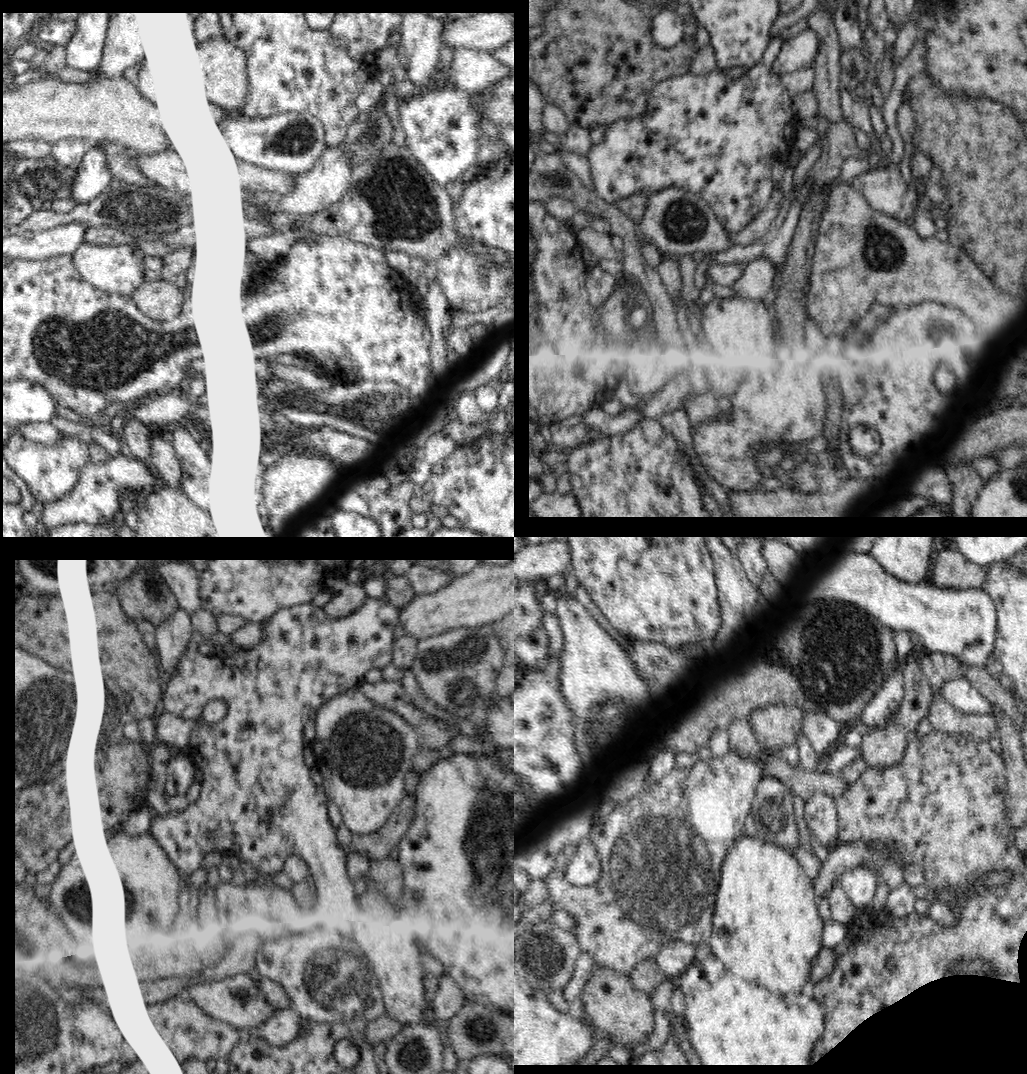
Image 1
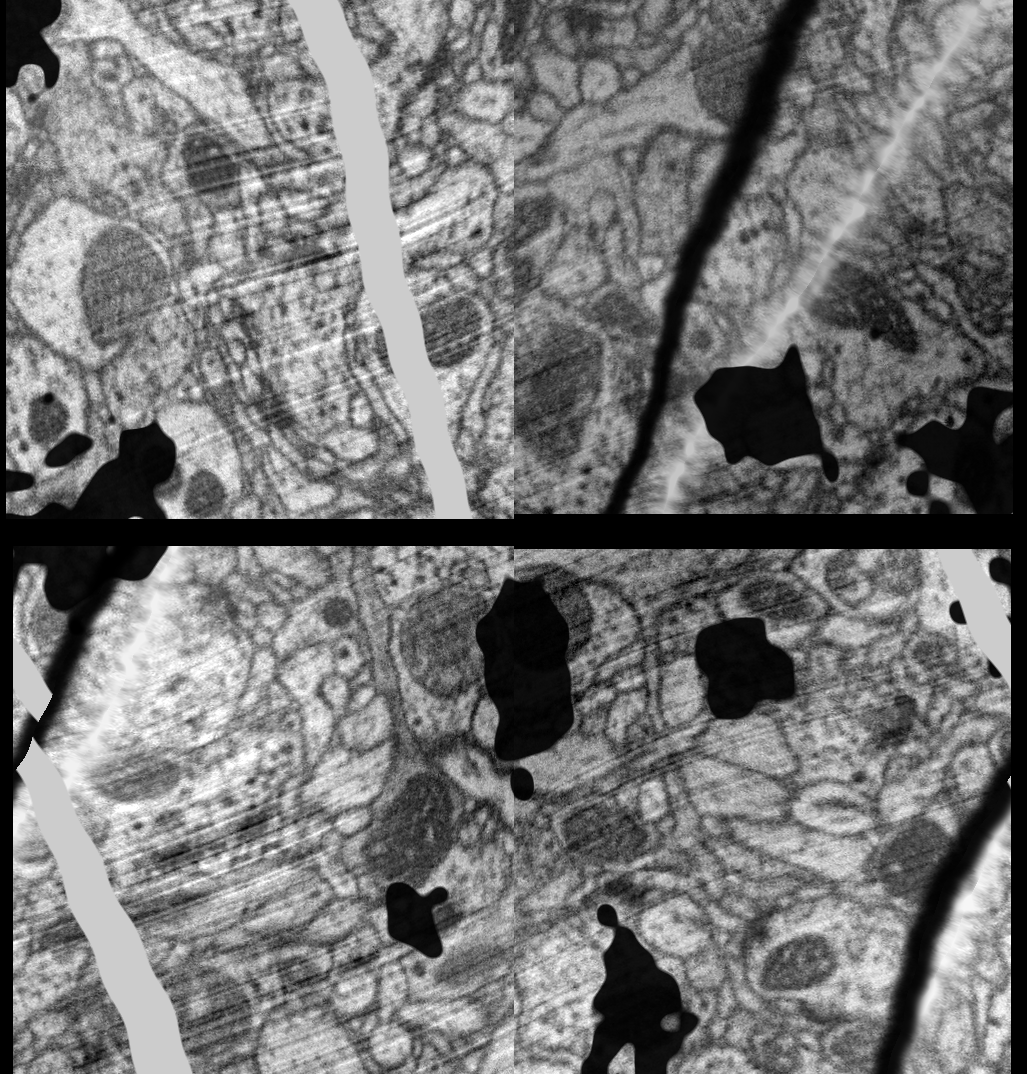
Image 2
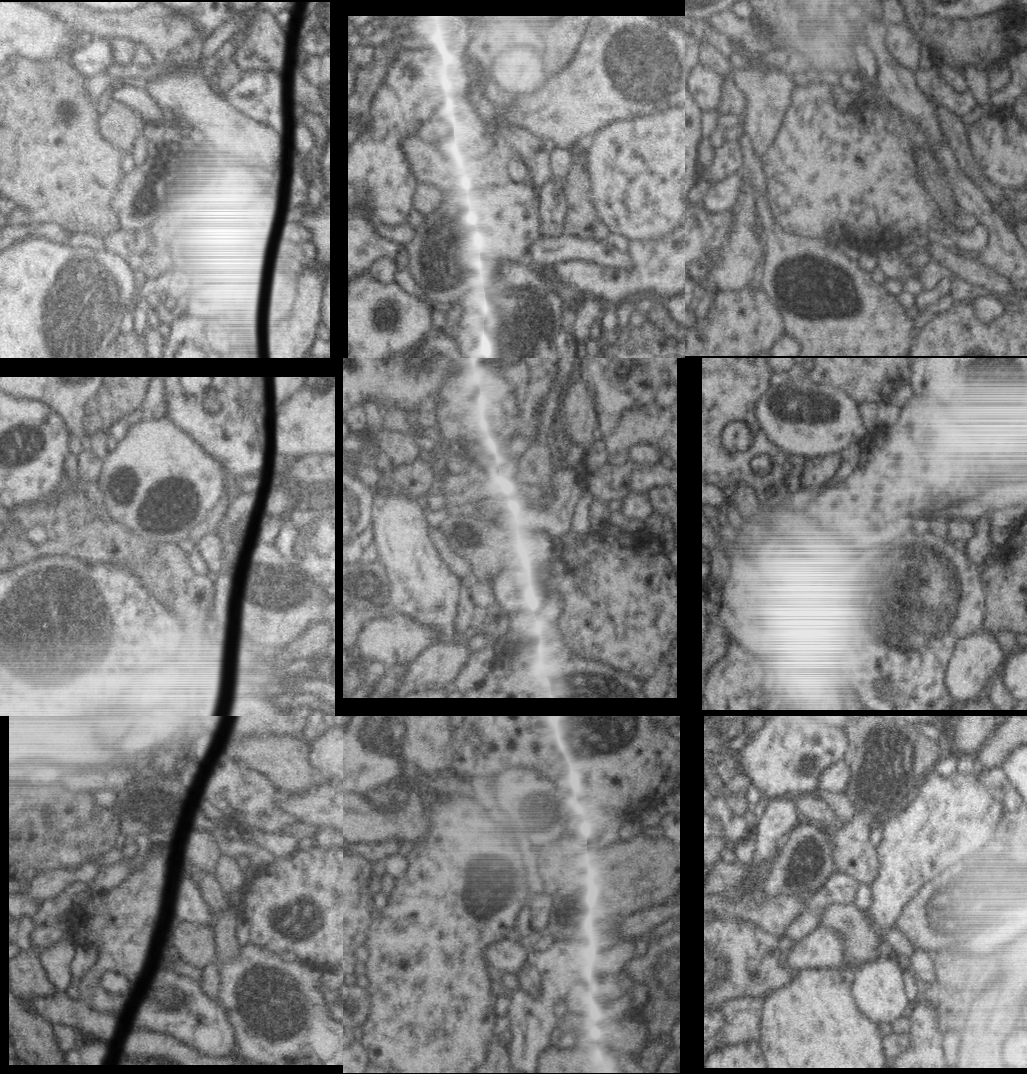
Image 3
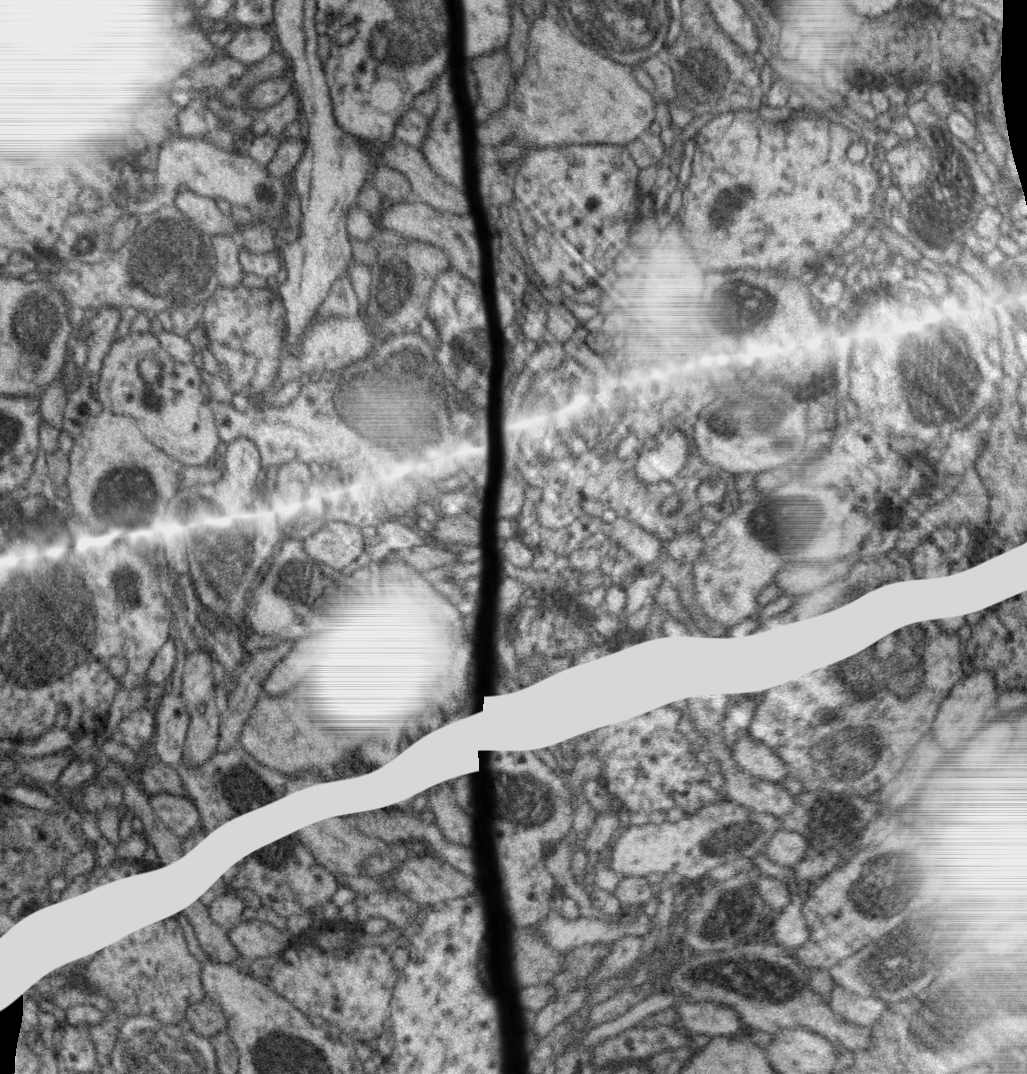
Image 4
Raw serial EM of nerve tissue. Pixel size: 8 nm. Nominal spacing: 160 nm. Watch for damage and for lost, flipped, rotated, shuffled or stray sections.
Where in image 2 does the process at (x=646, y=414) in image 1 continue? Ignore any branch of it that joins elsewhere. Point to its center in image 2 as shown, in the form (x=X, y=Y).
(x=213, y=565)

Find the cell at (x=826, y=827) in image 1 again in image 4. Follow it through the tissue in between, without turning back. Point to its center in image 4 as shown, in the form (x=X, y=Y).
(x=704, y=1018)

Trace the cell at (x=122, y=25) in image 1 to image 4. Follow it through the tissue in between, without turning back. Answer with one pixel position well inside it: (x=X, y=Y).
(x=197, y=682)

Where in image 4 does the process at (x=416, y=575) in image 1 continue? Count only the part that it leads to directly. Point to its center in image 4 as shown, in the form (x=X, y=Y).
(x=451, y=151)

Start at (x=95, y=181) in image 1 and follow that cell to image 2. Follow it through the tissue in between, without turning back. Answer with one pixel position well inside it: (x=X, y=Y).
(x=652, y=803)

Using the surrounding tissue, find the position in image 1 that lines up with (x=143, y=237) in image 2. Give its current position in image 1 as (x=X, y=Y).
(x=70, y=690)

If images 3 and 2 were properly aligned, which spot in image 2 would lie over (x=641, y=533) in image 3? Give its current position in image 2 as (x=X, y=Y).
(x=205, y=606)

